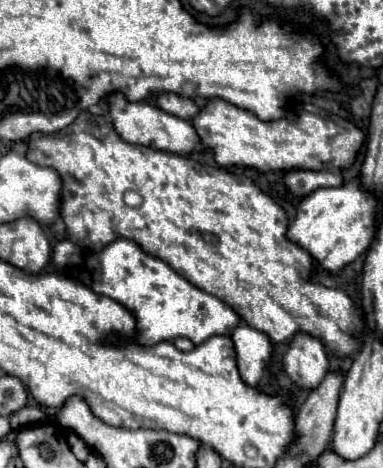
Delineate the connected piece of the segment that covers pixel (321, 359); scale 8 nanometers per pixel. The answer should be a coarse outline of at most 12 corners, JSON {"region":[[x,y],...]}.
{"region":[[298,333],[284,371],[298,389],[316,389],[328,373],[324,345]]}

